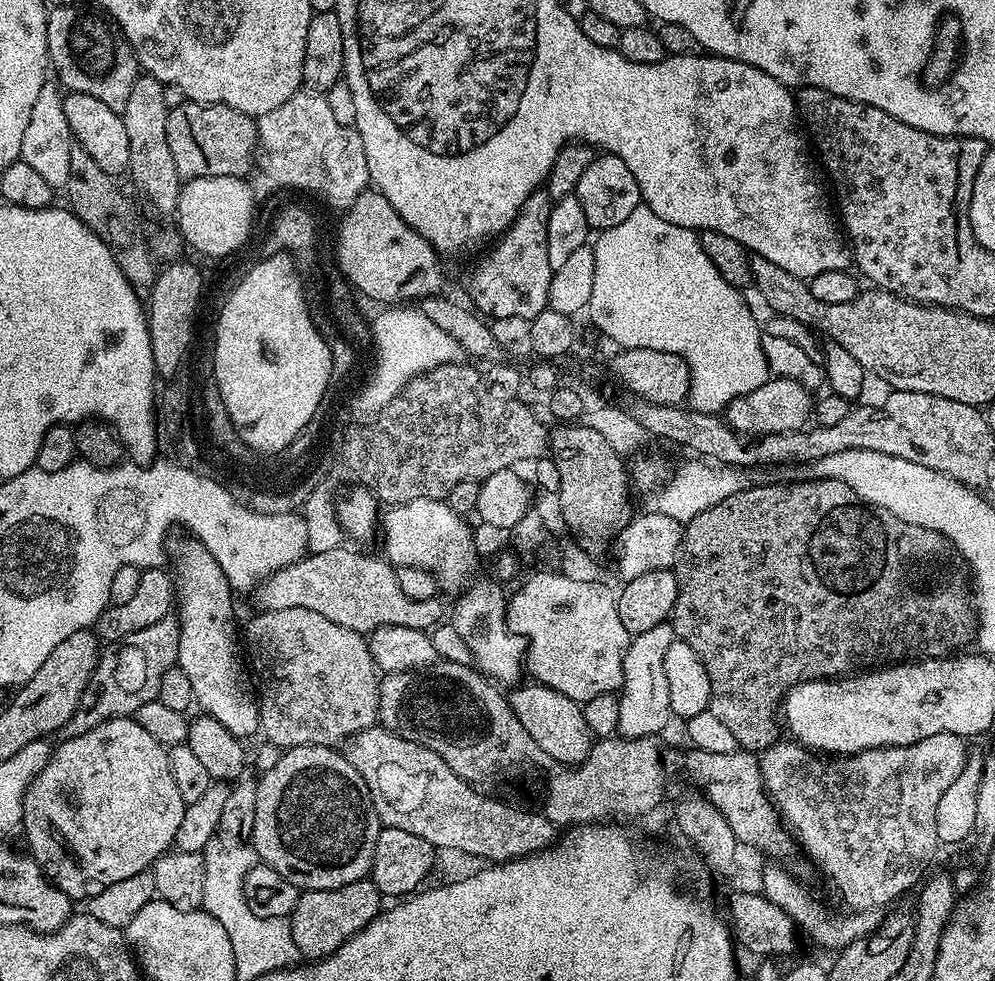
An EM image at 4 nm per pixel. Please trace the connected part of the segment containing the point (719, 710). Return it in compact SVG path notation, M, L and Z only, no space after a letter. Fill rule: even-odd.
M808 478L805 484L792 484L789 488L771 488L768 484L762 485L761 488L749 486L742 489L738 494L730 494L730 498L722 498L722 502L718 502L718 506L710 506L710 510L702 510L702 514L698 514L692 520L687 521L687 523L683 525L683 529L684 537L680 543L680 558L677 560L674 569L676 581L678 582L678 598L674 602L674 610L670 617L672 631L675 639L686 642L686 646L690 646L690 650L694 650L694 654L698 654L698 658L706 666L706 674L710 674L710 702L708 703L708 711L714 714L714 718L718 718L718 722L725 724L726 730L730 730L730 734L734 734L737 745L745 752L759 754L770 745L776 743L777 740L781 739L782 724L778 719L778 709L781 707L784 697L788 695L788 691L802 682L843 678L849 674L859 673L861 670L875 669L877 666L883 665L888 661L904 662L909 658L944 658L949 654L955 653L957 650L967 649L964 647L966 647L968 643L971 645L976 639L978 616L974 611L973 601L970 599L969 589L967 592L962 585L955 584L955 582L952 581L956 576L956 560L958 564L955 546L942 534L938 534L926 526L914 526L894 514L885 512L881 508L875 508L873 504L868 504L865 500L860 500L858 494L854 494L854 490L850 490L850 486L846 486L841 480Z

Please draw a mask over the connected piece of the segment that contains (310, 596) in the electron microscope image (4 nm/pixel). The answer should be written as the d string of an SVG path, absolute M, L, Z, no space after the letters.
M347 546L305 554L298 562L261 580L259 592L261 609L314 610L314 614L322 614L322 618L330 618L330 622L338 622L338 626L346 626L346 630L361 634L371 634L382 626L432 630L446 616L446 606L444 610L440 598L406 598L406 594L402 594L402 586L398 586L396 568L383 555L367 556Z

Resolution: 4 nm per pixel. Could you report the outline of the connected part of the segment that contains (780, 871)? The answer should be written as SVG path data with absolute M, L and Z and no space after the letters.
M767 861L762 870L762 894L768 900L778 905L780 909L790 914L791 918L797 924L797 927L812 938L813 942L826 949L839 952L858 938L871 936L872 933L879 931L883 924L884 914L881 909L867 908L864 911L845 913L844 916L836 918L820 902L818 902L808 889L801 886L795 875L792 875L787 869L777 861Z

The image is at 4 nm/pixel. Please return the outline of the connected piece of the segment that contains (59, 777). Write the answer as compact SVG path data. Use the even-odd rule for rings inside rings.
M119 716L94 726L94 730L90 730L86 734L69 736L61 741L60 745L58 743L55 745L52 756L45 762L40 773L32 777L32 782L26 790L22 833L24 832L25 838L28 839L29 849L27 848L27 851L32 859L40 865L52 884L58 886L58 890L71 896L73 901L84 902L89 896L98 894L98 890L106 890L106 886L110 886L114 882L122 882L122 878L131 878L133 874L149 871L156 863L156 859L175 845L178 826L182 826L182 814L186 805L182 794L178 794L178 786L174 782L174 774L168 761L168 748L160 744L153 735L147 733L135 718Z

